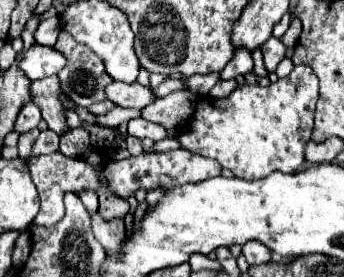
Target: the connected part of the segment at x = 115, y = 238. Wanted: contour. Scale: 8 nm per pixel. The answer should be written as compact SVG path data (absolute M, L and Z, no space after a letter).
M94 215L92 217L92 229L94 229L94 237L100 241L100 245L106 251L116 253L116 249L124 247L126 229L124 229L124 221L122 219L104 221L104 219L100 219L100 215Z

